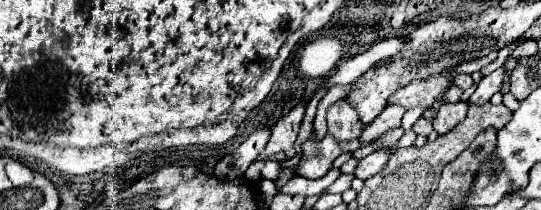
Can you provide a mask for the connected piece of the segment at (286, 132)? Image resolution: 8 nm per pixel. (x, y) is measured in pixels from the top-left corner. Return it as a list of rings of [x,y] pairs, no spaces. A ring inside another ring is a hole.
[[[299,103],[297,107],[293,107],[285,117],[281,117],[273,127],[271,127],[271,137],[269,143],[265,147],[265,151],[255,159],[261,161],[265,157],[277,155],[277,153],[285,153],[289,159],[295,157],[295,139],[299,133],[299,125],[303,121],[305,115],[305,105]]]

